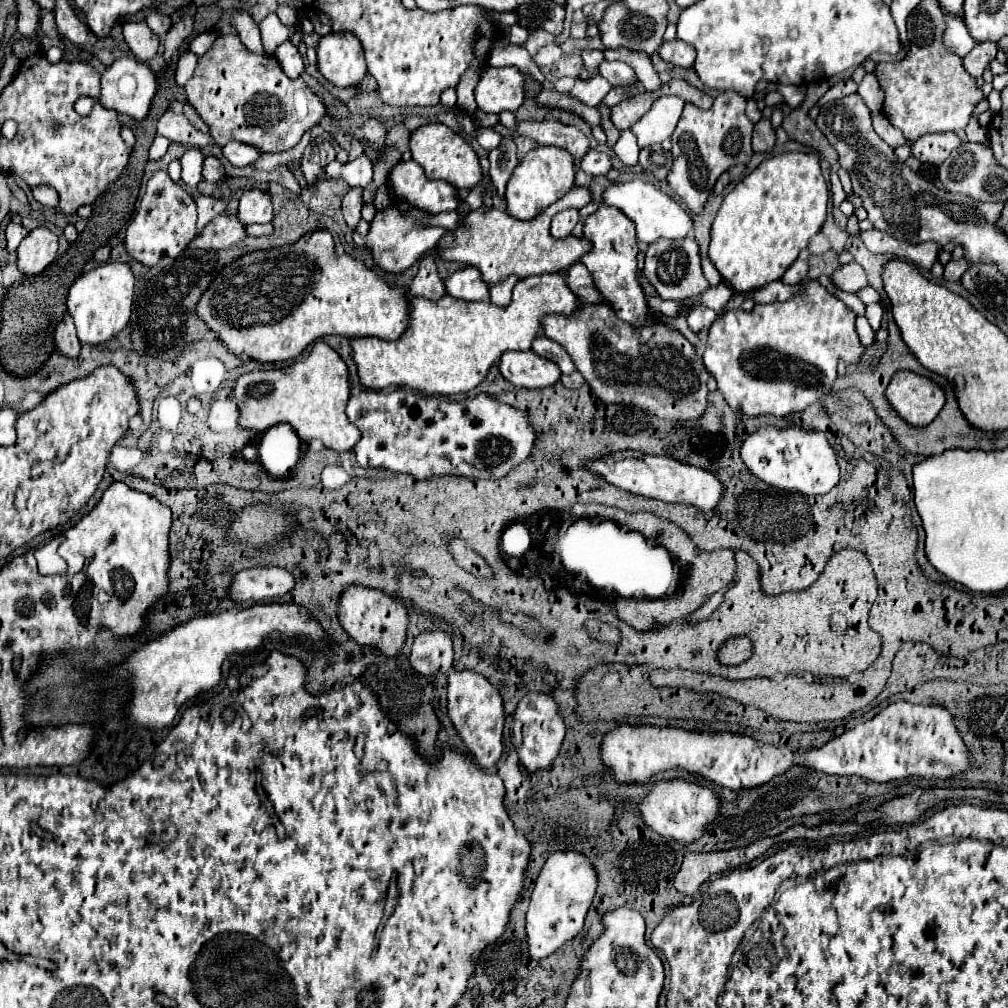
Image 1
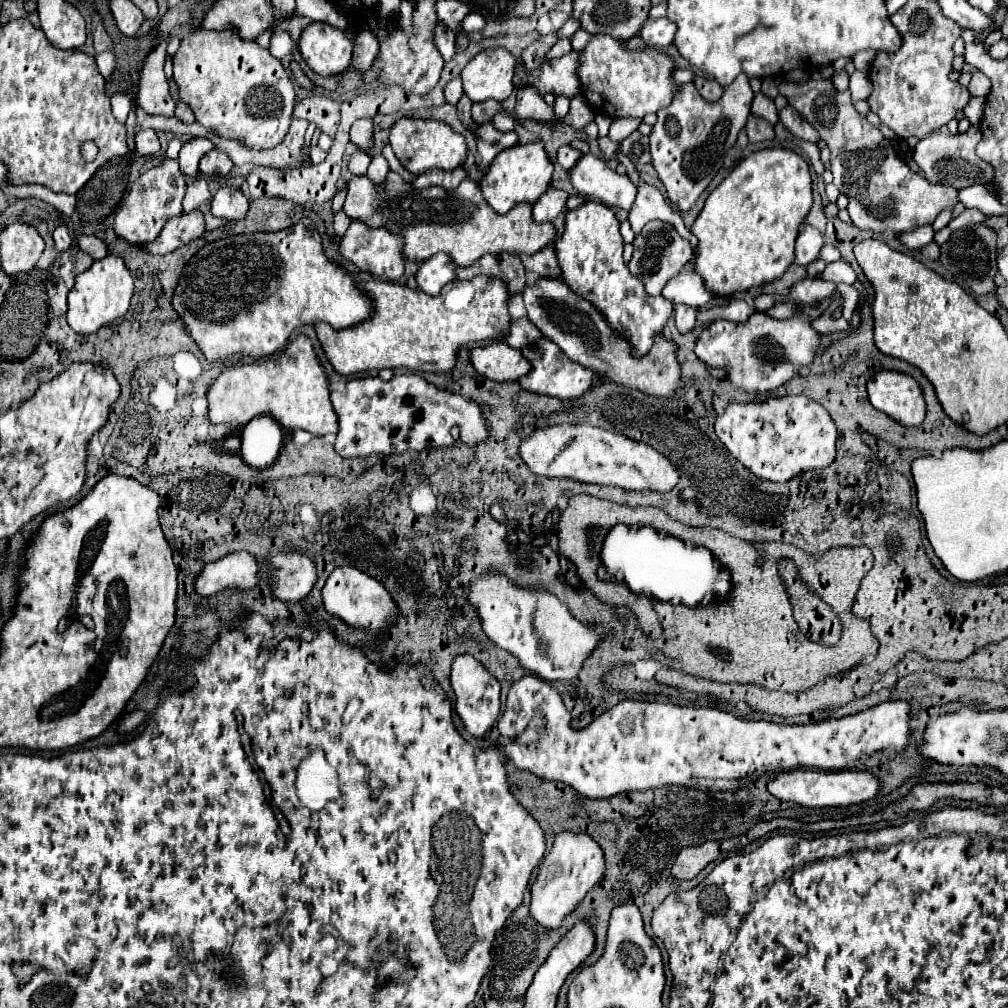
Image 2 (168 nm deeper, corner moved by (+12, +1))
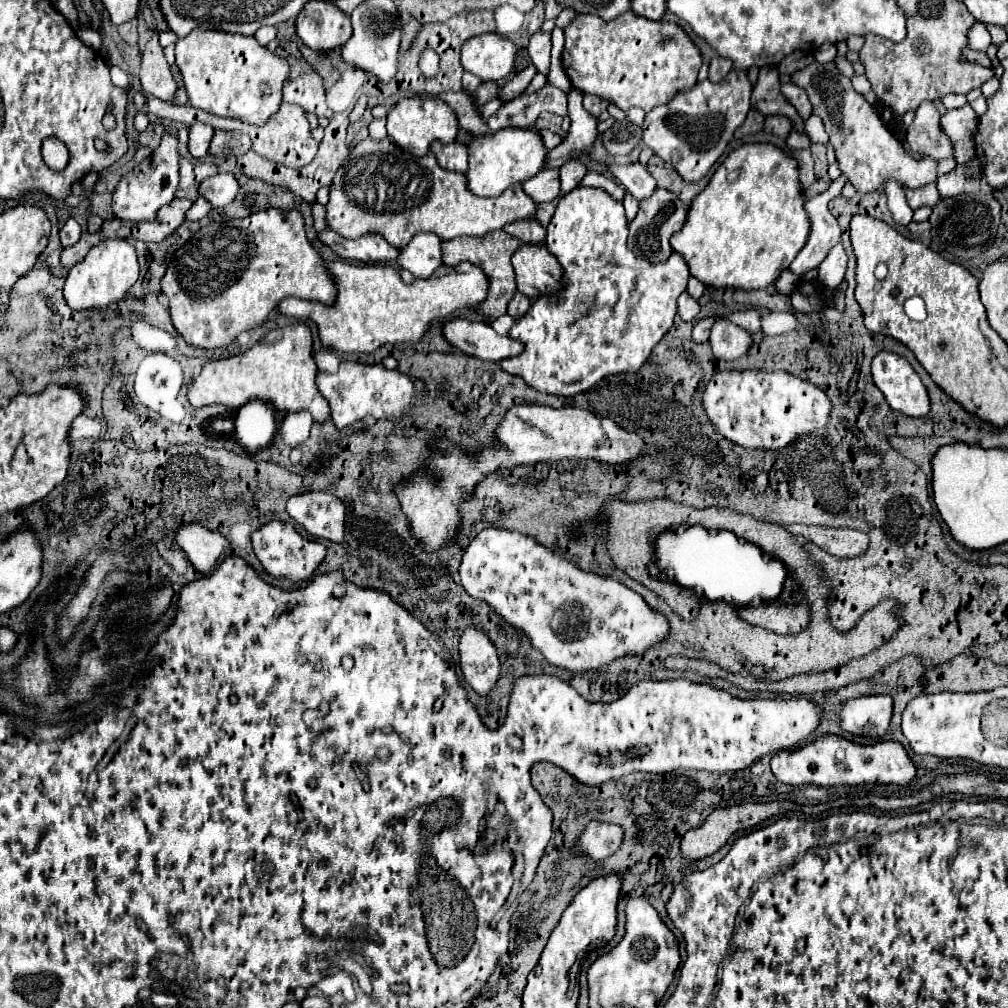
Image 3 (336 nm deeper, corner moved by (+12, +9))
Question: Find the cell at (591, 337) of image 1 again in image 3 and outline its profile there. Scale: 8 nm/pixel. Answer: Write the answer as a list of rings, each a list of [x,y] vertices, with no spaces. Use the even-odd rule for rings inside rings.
[[[520,245],[520,251],[514,253],[512,265],[516,271],[518,291],[528,299],[536,301],[538,297],[560,297],[564,271],[558,265],[556,257],[544,245]]]

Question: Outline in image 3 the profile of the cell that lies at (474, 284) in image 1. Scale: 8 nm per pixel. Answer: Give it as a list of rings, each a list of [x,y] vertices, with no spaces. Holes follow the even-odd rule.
[[[420,233],[414,237],[398,257],[400,267],[408,269],[414,277],[428,277],[442,267],[442,241],[432,233]]]

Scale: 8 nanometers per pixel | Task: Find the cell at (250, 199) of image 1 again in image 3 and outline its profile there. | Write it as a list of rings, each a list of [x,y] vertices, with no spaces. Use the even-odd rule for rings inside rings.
[[[218,173],[200,183],[200,195],[212,203],[212,207],[230,205],[240,191],[240,185],[232,173]]]

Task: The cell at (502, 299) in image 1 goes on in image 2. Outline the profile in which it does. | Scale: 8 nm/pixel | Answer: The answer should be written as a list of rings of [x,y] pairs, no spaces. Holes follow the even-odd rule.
[[[492,253],[482,255],[476,263],[468,267],[456,267],[458,279],[474,279],[476,275],[496,277],[506,283],[510,295],[518,295],[524,289],[526,283],[526,269],[520,263],[518,255],[512,253]]]

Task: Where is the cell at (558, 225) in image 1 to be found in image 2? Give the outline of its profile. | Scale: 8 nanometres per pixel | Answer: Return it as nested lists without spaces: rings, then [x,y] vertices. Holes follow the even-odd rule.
[[[548,187],[548,191],[532,205],[532,215],[534,215],[536,223],[552,221],[560,211],[564,211],[566,199],[568,199],[568,193],[566,191]]]

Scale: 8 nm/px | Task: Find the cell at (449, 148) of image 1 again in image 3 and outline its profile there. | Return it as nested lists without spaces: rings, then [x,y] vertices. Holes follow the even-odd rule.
[[[410,97],[410,99],[400,99],[396,107],[388,113],[386,129],[388,129],[388,137],[392,139],[392,143],[402,147],[404,151],[410,151],[416,157],[424,157],[428,155],[430,145],[434,141],[440,141],[440,143],[456,141],[460,125],[458,125],[454,111],[442,99]]]

